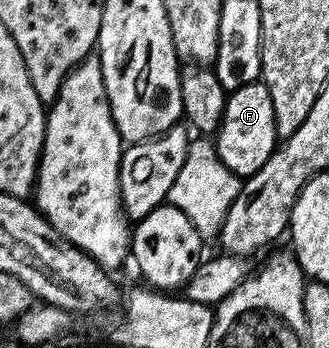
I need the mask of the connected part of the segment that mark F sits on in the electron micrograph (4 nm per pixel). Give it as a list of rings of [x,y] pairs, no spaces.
[[[262,82],[246,84],[228,95],[225,114],[219,123],[219,131],[214,133],[213,143],[221,163],[240,178],[257,174],[257,170],[261,170],[261,166],[269,162],[277,147],[277,137],[273,98],[269,98],[269,90]]]

